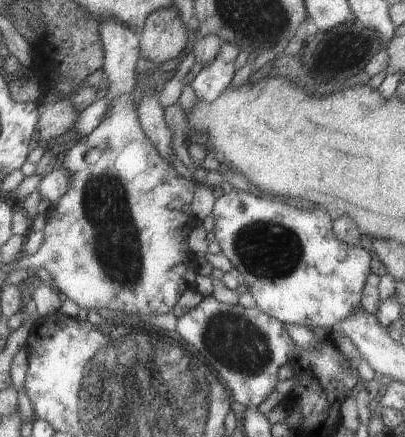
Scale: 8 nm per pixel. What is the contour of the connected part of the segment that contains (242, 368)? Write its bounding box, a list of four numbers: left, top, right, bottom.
[176,296,294,407]

